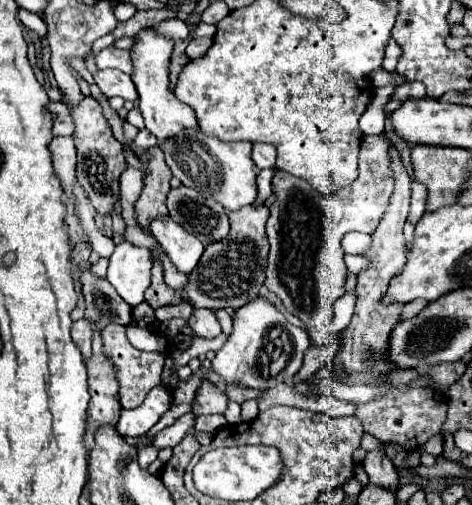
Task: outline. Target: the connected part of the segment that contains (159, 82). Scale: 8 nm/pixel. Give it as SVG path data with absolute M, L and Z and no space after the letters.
M144 28L134 36L134 46L130 48L132 62L134 62L134 74L132 82L136 84L138 90L138 100L140 100L140 112L144 118L146 128L158 138L166 140L170 136L180 134L184 128L198 128L196 114L190 106L182 104L172 92L170 92L170 80L168 80L168 66L170 66L170 56L172 56L174 42L172 38L160 36L154 28Z

